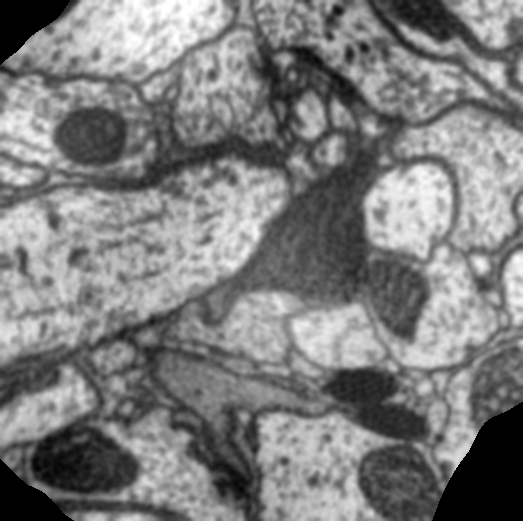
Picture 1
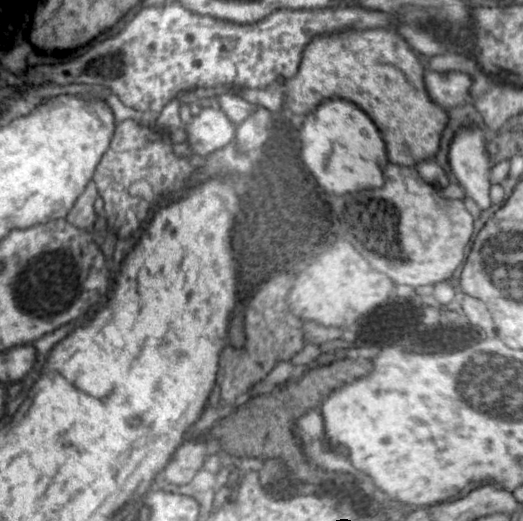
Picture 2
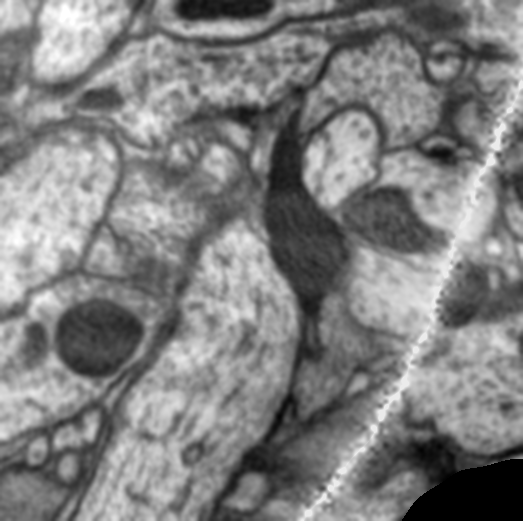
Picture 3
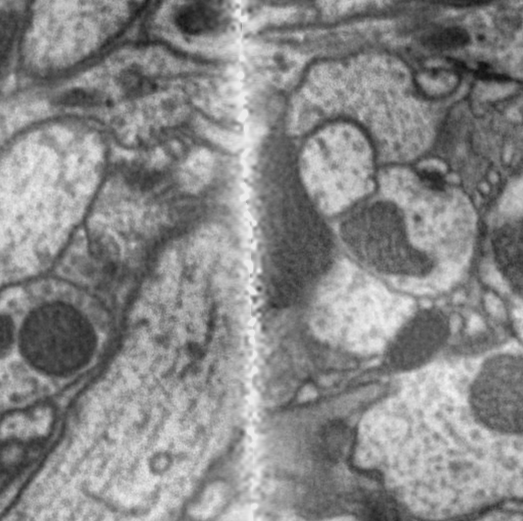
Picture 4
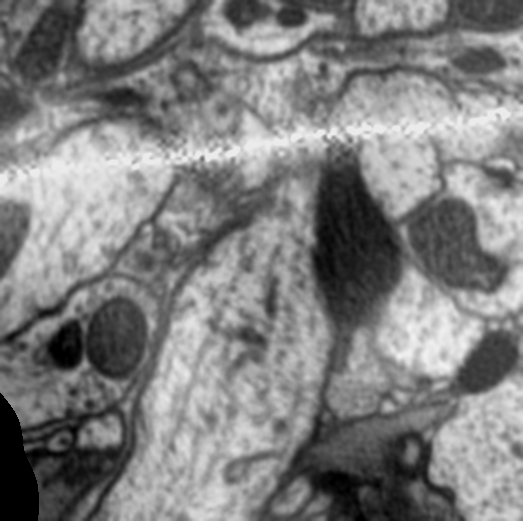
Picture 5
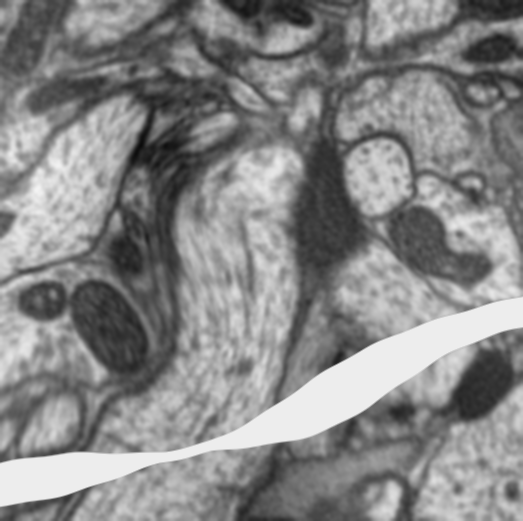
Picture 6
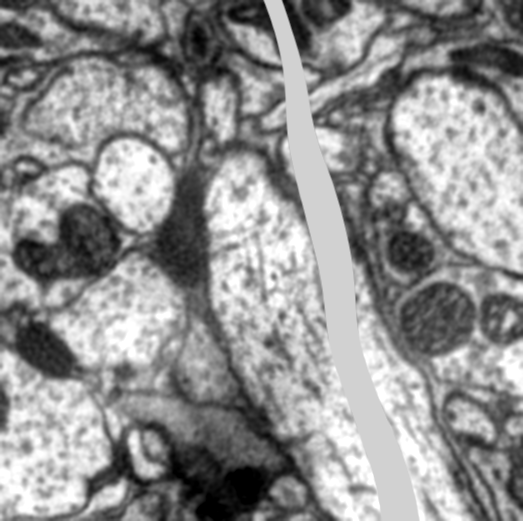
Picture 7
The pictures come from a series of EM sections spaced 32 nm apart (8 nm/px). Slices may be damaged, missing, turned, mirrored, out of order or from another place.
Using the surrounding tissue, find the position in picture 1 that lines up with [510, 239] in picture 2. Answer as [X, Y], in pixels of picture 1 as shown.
[515, 369]

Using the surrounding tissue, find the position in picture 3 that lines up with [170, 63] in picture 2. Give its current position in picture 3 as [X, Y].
[165, 91]

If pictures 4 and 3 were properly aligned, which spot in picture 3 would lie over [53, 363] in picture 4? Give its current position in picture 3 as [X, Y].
[95, 363]

